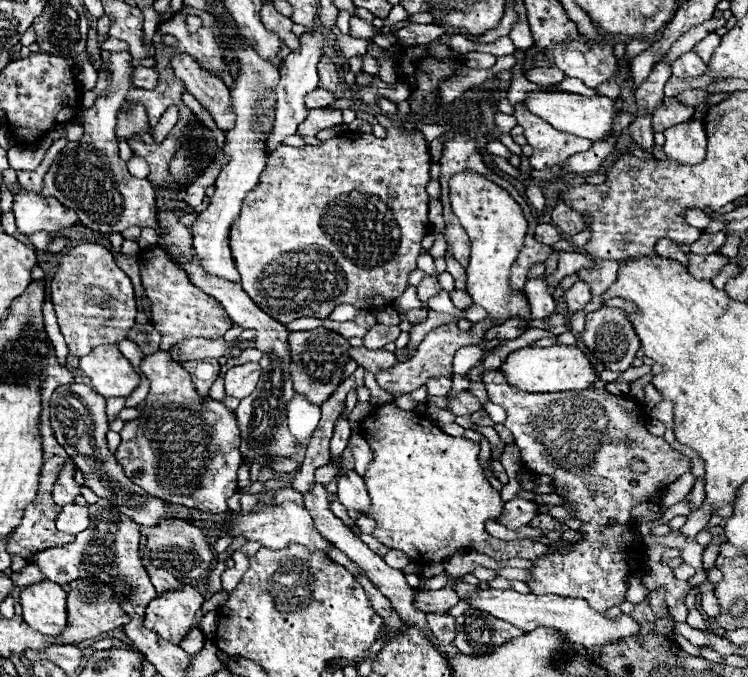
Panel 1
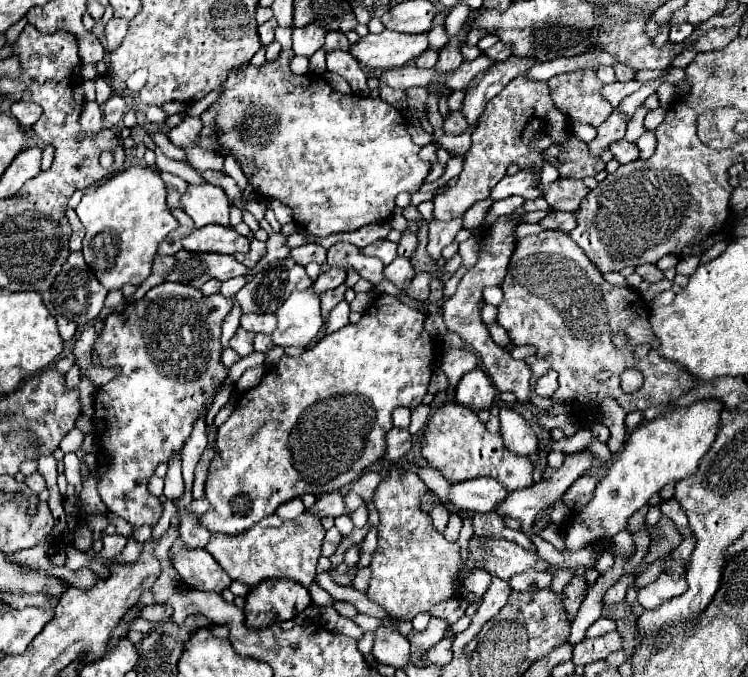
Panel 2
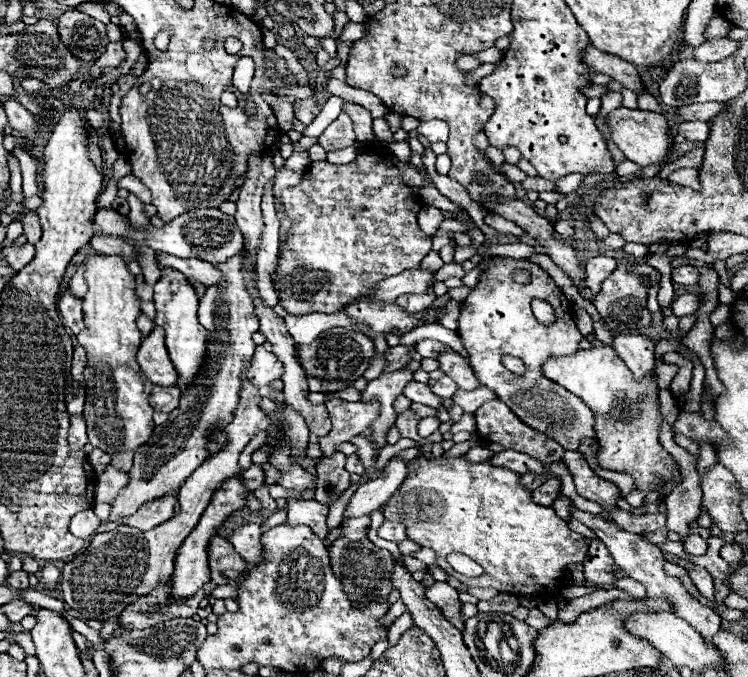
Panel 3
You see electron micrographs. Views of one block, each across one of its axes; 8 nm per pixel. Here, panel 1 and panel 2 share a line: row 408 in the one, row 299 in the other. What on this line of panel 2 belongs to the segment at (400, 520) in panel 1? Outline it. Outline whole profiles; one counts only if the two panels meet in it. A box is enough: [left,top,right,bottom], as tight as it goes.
[198,294,436,534]

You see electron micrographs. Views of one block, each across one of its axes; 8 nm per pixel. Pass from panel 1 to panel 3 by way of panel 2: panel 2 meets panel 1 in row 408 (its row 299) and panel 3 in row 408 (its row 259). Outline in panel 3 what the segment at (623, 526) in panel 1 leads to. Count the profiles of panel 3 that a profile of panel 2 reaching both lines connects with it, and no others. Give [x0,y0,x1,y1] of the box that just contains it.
[458,256,594,450]

